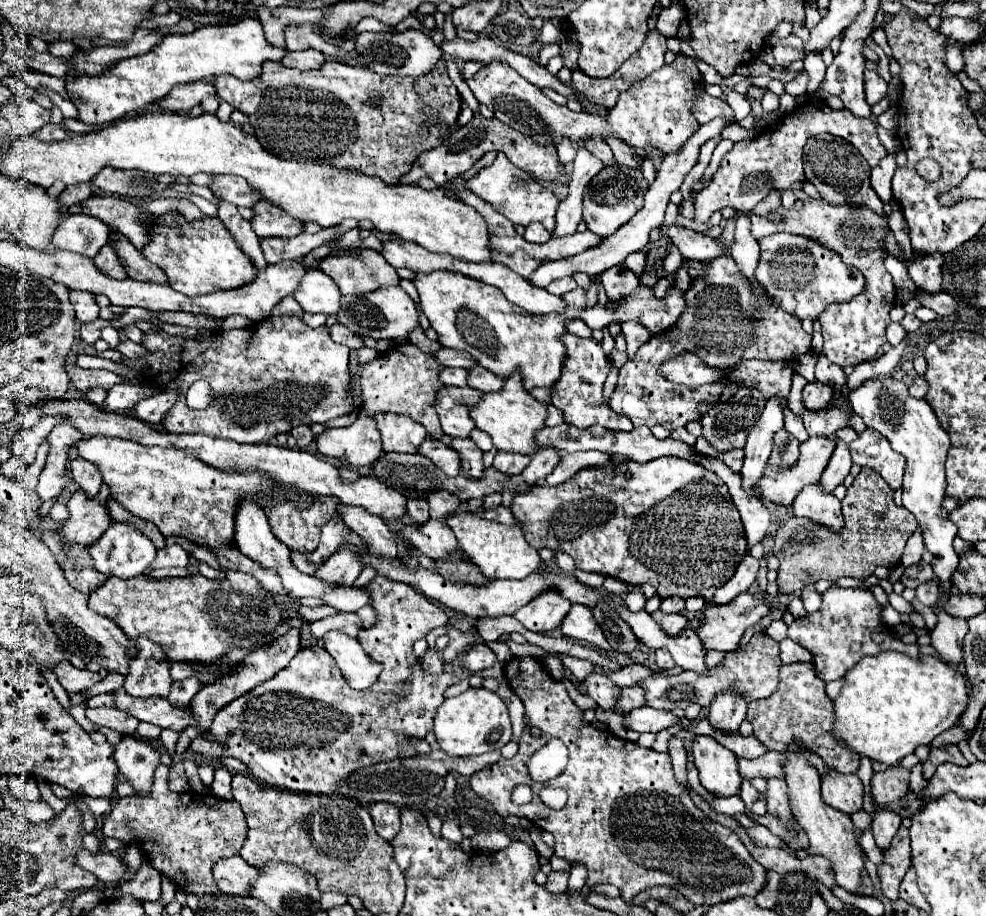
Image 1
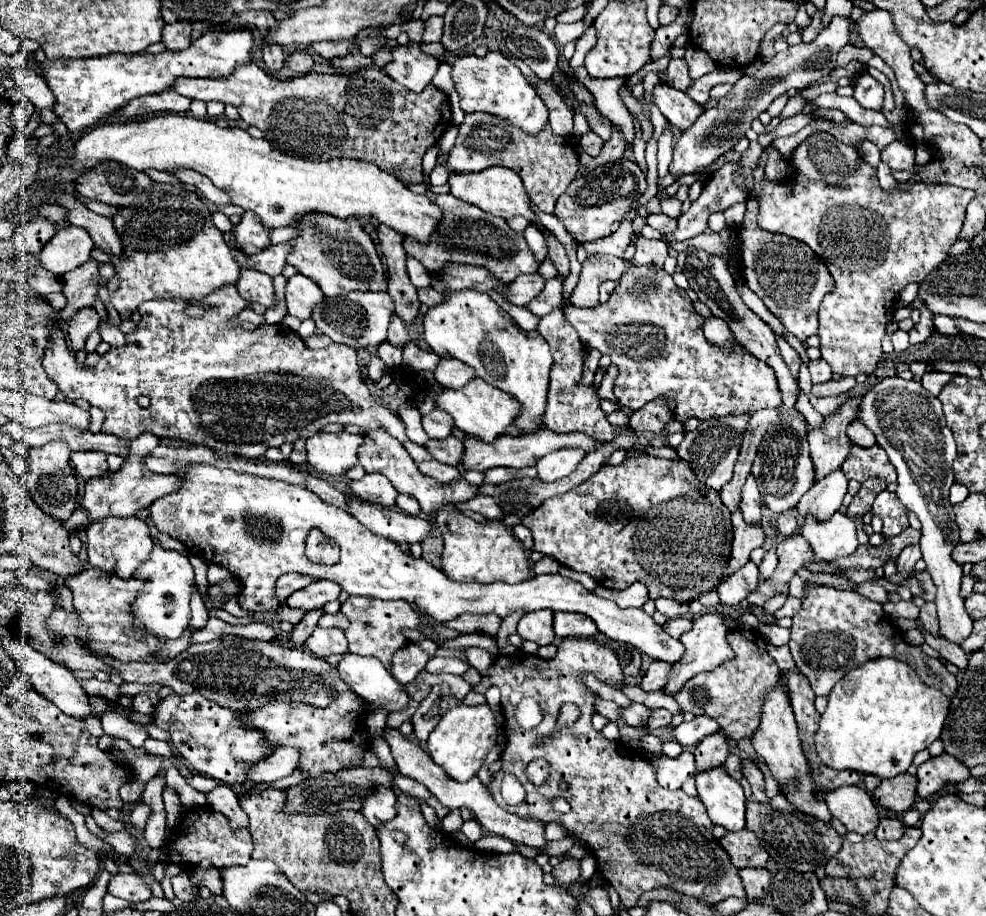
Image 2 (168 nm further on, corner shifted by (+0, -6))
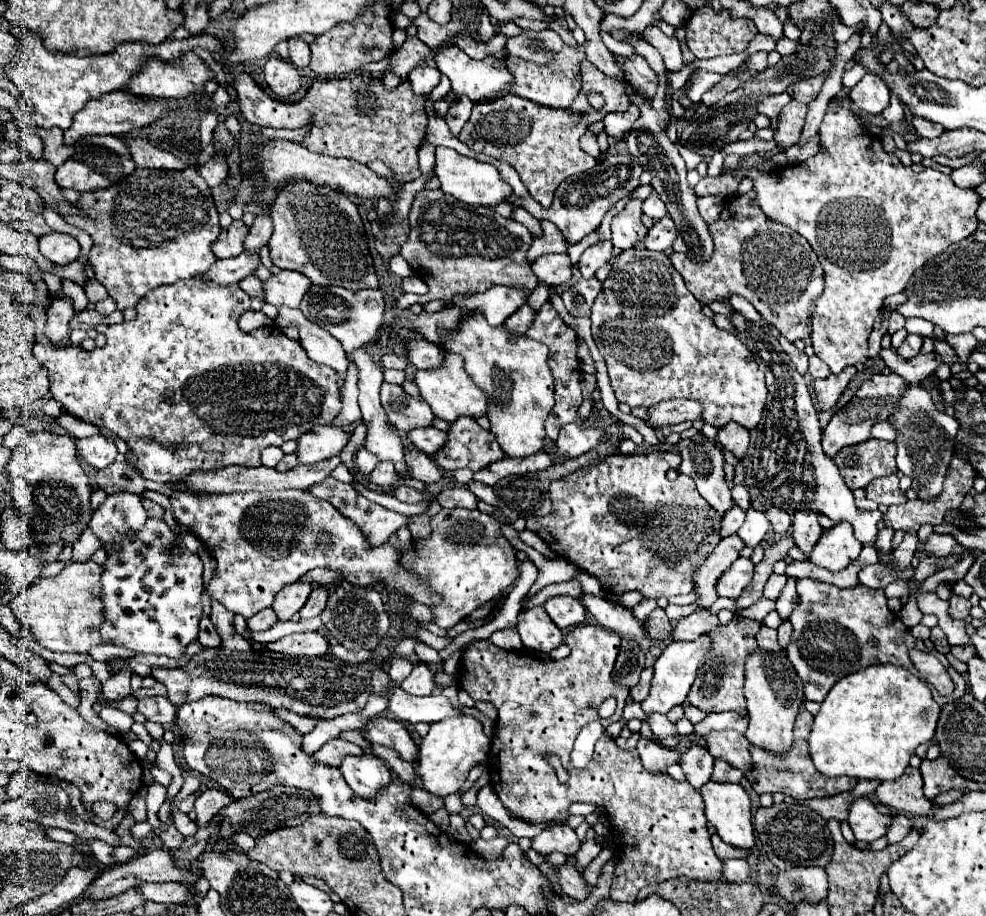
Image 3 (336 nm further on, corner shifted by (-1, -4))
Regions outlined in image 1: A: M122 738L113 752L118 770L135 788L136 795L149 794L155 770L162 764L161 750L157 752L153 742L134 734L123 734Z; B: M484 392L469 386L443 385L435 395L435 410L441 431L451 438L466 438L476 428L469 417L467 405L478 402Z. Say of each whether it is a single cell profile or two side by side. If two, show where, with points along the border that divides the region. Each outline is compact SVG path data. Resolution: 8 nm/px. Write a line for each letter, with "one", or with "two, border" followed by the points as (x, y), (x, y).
A: one
B: one

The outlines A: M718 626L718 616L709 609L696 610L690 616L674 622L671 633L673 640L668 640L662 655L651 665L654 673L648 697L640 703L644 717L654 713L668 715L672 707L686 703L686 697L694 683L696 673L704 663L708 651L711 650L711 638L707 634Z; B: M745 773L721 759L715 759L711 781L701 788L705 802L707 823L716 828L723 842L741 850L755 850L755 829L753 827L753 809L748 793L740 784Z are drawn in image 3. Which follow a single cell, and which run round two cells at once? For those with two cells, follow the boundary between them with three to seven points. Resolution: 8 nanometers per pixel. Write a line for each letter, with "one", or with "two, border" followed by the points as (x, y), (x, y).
A: two, border (706, 634), (701, 633), (690, 640), (673, 640)
B: two, border (711, 781), (725, 781), (739, 783)

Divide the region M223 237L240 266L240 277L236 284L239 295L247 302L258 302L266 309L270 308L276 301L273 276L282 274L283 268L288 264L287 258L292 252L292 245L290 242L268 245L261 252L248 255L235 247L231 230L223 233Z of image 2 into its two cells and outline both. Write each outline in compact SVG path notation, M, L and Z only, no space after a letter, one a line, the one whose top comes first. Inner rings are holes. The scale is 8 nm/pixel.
M231 230L223 233L223 237L231 248L235 261L240 266L240 277L236 284L239 295L247 302L258 302L266 309L270 308L276 301L273 277L248 267L249 255L235 247L234 235Z
M290 242L268 245L261 252L249 255L248 267L275 277L282 274L283 268L288 264L287 258L291 252L292 245Z

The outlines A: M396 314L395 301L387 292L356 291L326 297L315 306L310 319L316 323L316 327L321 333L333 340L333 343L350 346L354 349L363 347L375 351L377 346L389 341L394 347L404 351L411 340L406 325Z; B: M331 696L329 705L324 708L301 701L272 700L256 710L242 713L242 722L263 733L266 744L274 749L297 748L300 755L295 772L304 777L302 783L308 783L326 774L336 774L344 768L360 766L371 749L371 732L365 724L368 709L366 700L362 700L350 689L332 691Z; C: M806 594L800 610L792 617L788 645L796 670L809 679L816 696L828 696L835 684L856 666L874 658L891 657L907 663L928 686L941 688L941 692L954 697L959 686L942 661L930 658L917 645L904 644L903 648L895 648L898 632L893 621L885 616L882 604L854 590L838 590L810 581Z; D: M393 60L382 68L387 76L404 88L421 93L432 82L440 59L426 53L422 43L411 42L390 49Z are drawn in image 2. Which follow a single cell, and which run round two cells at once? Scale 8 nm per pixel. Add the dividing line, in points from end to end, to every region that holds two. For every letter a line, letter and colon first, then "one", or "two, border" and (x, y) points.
A: two, border (395, 312), (390, 318), (389, 340)
B: one
C: one
D: one

